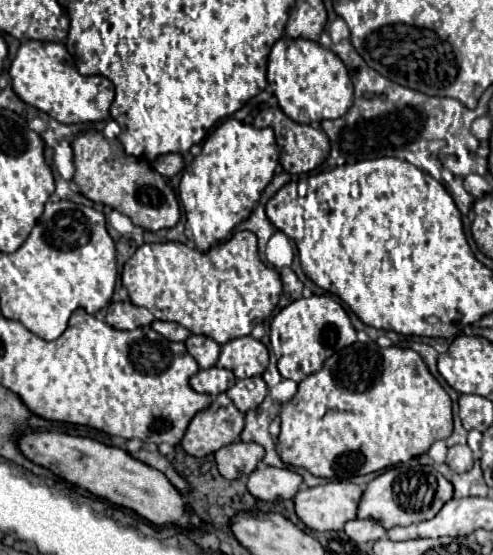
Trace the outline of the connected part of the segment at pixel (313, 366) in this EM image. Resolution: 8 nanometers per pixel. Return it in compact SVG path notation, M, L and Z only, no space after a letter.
M327 294L291 302L270 320L269 337L281 376L295 382L301 382L309 374L319 372L331 354L339 352L345 346L351 346L357 340L347 312Z

